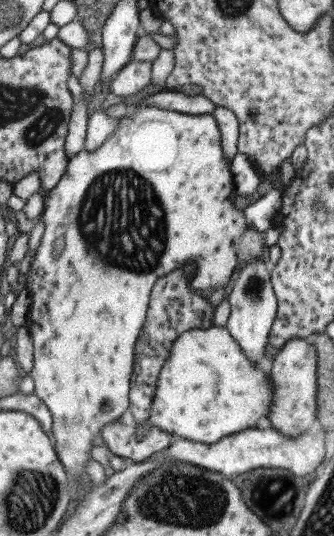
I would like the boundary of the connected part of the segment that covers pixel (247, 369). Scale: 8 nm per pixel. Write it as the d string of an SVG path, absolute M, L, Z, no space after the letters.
M227 327L191 329L180 334L172 344L165 364L161 367L154 398L151 404L151 425L177 435L181 438L196 440L205 444L216 443L225 436L256 428L261 417L269 420L272 396L272 382L268 372L261 369L261 363L250 362L243 354L236 340L228 333Z

